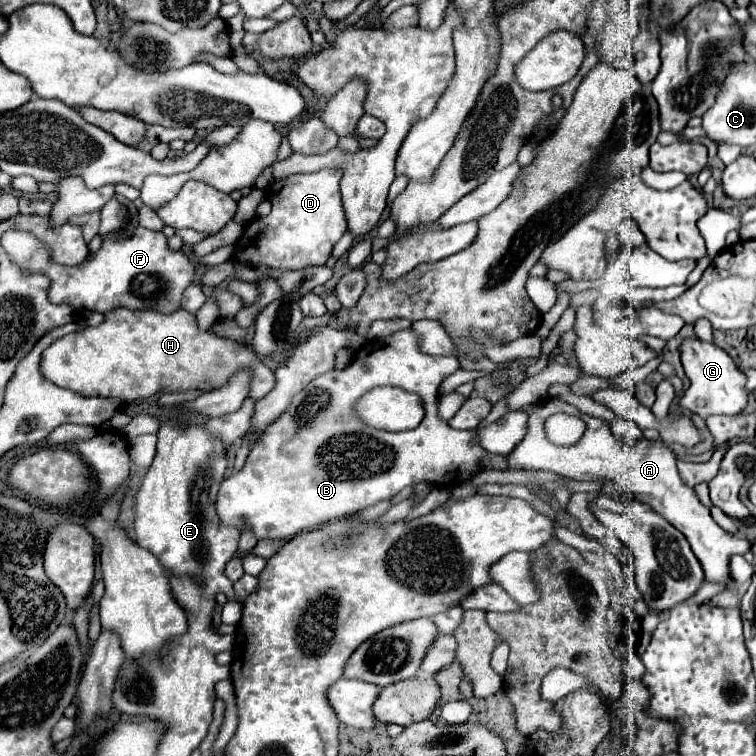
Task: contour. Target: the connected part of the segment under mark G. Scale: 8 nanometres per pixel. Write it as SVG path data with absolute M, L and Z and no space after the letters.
M688 339L682 345L682 365L686 377L690 379L690 387L686 389L680 405L690 409L700 417L710 415L726 415L734 417L740 415L748 405L748 389L746 389L746 375L736 367L734 359L726 355L714 343L704 343L700 339Z

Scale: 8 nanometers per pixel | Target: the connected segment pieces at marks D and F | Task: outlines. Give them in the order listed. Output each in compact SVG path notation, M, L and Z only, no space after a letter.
M336 169L298 173L288 179L274 181L266 195L272 203L272 211L266 217L254 219L252 231L244 231L244 237L236 242L236 257L248 267L258 263L276 269L324 265L334 245L348 229L338 183L340 171Z
M138 227L130 239L104 239L102 247L76 267L54 263L50 249L26 231L6 231L2 235L2 249L22 271L28 271L30 275L48 275L52 279L52 303L72 303L76 315L82 319L90 317L92 313L108 313L120 307L130 311L158 311L166 315L174 313L182 309L182 293L194 281L196 273L196 263L190 261L182 249L172 251L164 233L144 227Z

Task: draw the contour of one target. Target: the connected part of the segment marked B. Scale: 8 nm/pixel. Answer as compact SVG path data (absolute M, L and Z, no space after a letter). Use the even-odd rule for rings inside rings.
M416 321L412 323L412 331L396 331L384 339L366 341L356 351L354 361L346 369L332 369L312 379L312 383L308 383L300 393L294 395L284 415L270 423L260 435L260 439L254 443L244 467L222 481L216 499L216 513L222 525L236 527L240 533L252 529L256 539L290 539L292 535L298 535L300 531L312 531L312 527L320 527L326 521L358 513L382 499L396 495L406 485L426 481L436 485L451 484L453 487L482 471L486 451L478 445L478 435L475 431L452 429L436 413L440 385L446 377L459 369L460 364L456 357L430 357L424 353L450 355L452 341L440 341L438 321ZM412 331L422 333L422 353L418 351L416 337ZM374 387L402 387L408 393L420 395L426 409L422 423L416 429L398 433L374 429L362 423L356 415L356 403Z

